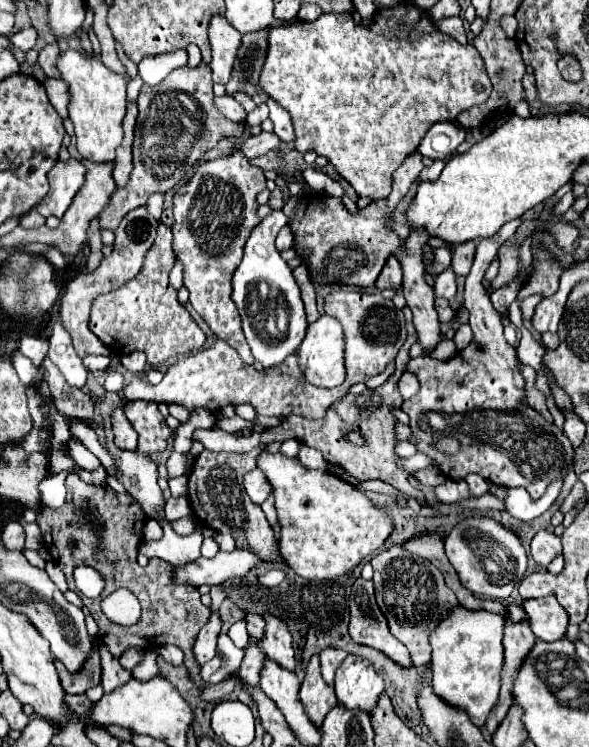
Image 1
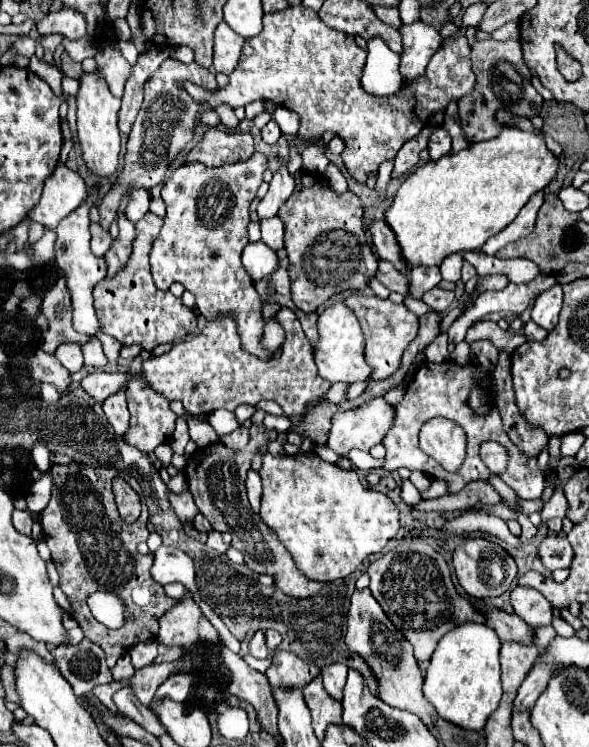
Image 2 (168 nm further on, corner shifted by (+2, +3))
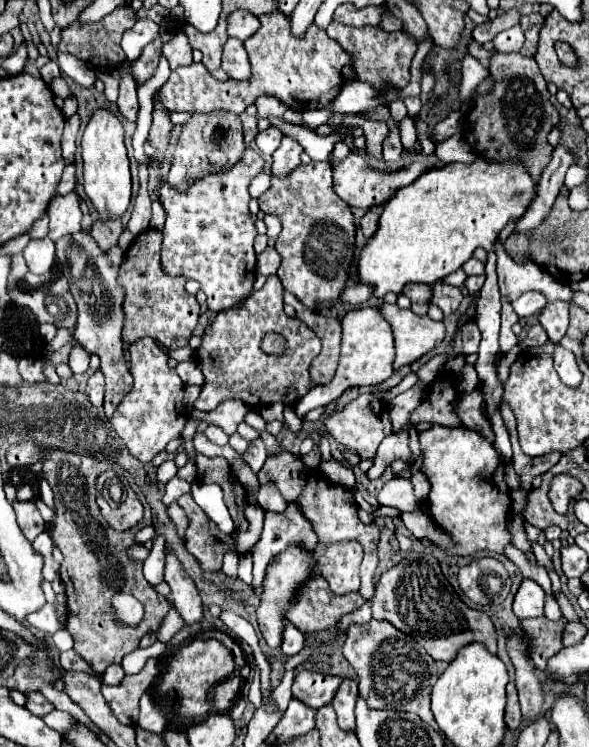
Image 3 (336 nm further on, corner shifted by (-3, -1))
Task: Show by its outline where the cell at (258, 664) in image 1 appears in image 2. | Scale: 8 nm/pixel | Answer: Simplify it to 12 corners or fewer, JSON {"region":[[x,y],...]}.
{"region":[[263,631],[249,641],[249,655],[265,659],[269,649]]}

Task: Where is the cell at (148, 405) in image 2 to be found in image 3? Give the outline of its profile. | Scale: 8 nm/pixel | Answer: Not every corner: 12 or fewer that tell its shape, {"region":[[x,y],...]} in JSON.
{"region":[[150,337],[110,425],[150,463],[188,421],[184,383]]}

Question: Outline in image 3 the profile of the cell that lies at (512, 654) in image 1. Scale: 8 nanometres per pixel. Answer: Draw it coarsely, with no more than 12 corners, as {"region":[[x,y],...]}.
{"region":[[514,685],[506,687],[506,725],[514,731],[520,725],[520,705]]}

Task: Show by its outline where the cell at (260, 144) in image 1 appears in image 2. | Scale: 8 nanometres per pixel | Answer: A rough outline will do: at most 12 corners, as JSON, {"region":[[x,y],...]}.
{"region":[[209,129],[187,161],[207,167],[247,161],[253,137]]}

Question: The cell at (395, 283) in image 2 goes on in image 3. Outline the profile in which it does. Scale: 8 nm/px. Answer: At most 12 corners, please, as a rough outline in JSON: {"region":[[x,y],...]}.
{"region":[[408,285],[404,293],[412,303],[430,303],[430,285]]}

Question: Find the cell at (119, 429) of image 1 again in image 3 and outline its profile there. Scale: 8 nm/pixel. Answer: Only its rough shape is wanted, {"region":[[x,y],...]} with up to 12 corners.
{"region":[[82,231],[56,243],[78,305],[74,337],[100,357],[104,411],[132,389],[122,349],[124,251]]}

